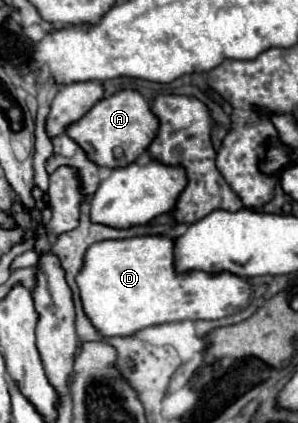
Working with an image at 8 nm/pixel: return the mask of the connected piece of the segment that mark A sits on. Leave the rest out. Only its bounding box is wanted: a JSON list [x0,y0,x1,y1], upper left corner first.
[66,90,158,168]

